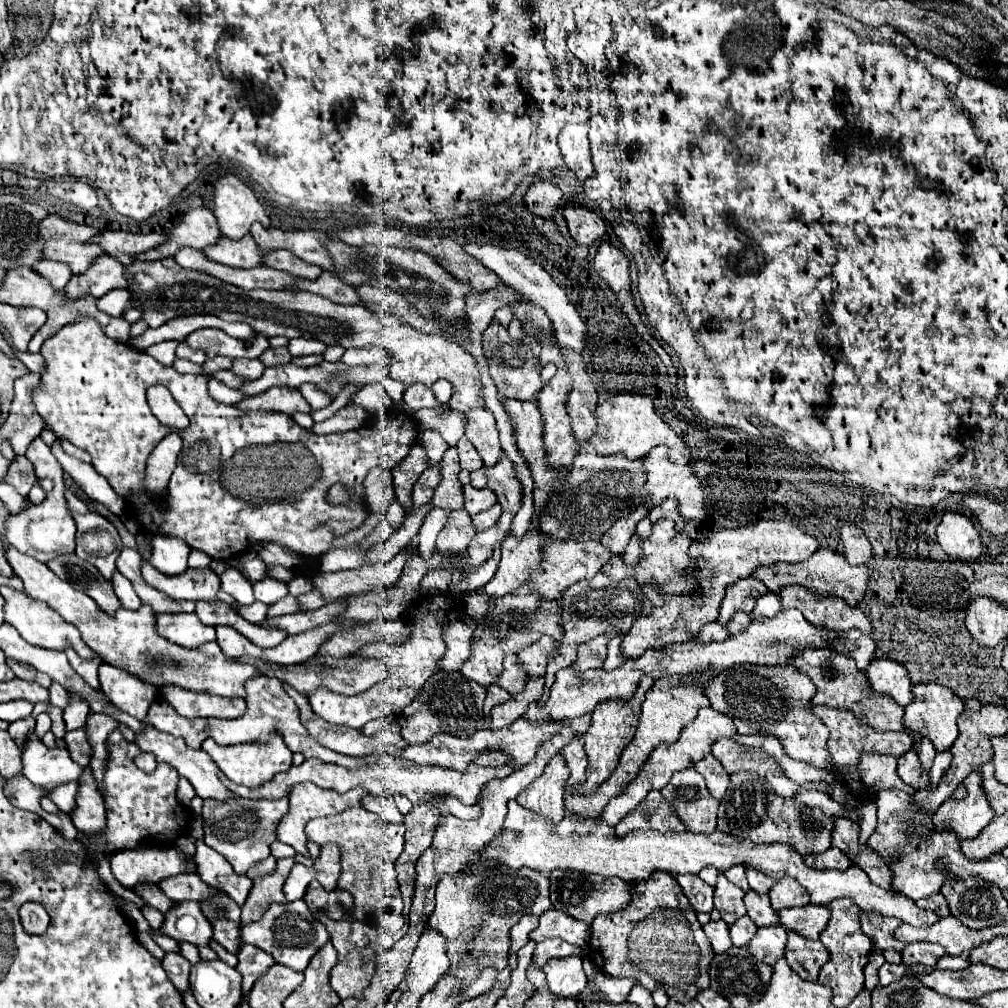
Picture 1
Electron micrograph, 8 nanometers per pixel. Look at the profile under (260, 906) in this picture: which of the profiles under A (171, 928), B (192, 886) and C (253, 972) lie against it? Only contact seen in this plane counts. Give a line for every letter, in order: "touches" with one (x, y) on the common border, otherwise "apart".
A: apart
B: apart
C: apart

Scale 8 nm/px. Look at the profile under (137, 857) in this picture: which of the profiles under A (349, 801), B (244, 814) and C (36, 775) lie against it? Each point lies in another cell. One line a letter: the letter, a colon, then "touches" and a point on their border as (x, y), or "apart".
A: apart
B: apart
C: apart

